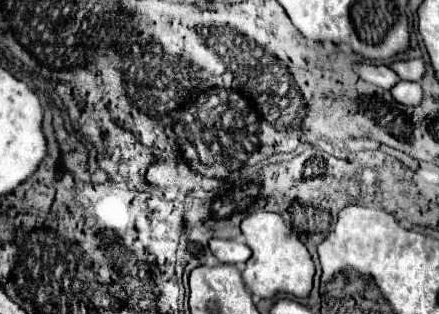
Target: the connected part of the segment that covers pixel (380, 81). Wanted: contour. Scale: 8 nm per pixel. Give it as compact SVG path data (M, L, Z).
M361 64L359 66L359 76L383 90L391 90L401 78L385 64Z

